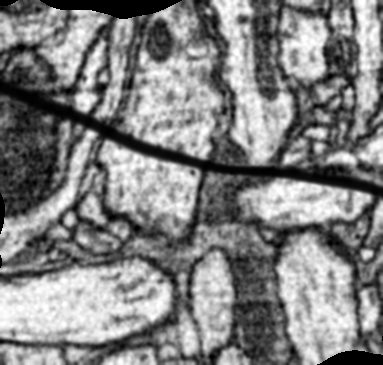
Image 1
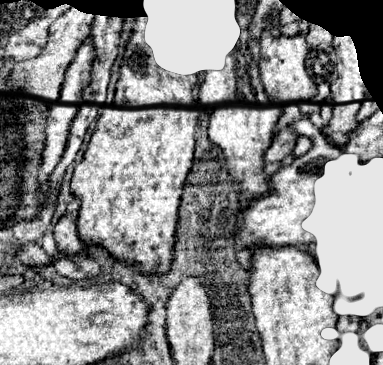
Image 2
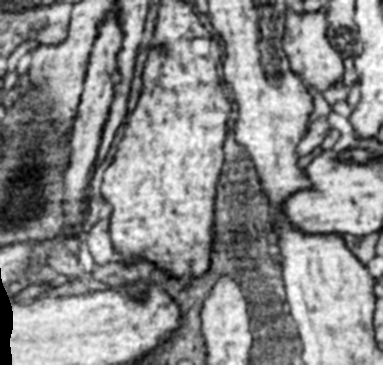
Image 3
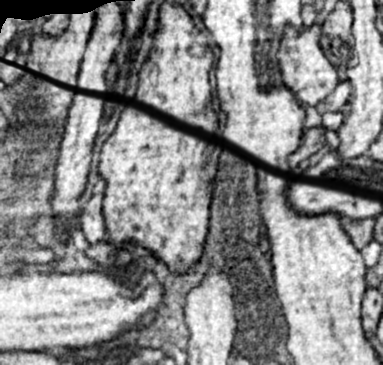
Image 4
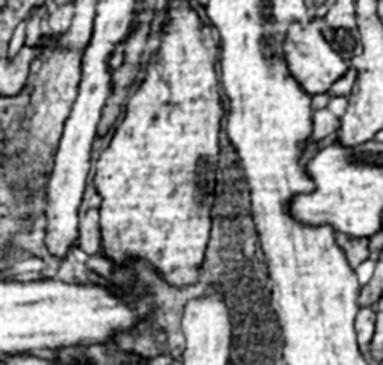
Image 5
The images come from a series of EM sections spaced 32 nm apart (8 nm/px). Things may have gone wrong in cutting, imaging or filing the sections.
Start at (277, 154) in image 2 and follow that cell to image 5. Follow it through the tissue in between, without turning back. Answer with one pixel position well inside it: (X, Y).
(324, 123)

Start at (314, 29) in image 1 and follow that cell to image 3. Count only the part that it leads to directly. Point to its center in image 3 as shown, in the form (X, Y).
(306, 45)

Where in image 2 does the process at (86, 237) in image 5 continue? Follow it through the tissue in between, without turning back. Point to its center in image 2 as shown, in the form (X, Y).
(65, 231)

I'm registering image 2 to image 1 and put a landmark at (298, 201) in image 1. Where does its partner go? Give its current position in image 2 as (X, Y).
(273, 225)

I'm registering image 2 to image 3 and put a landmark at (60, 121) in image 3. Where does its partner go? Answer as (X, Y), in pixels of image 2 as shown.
(33, 115)

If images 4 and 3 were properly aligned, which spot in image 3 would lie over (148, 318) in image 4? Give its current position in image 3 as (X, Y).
(163, 338)

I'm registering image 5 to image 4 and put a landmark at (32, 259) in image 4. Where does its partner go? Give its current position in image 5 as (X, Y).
(29, 267)

